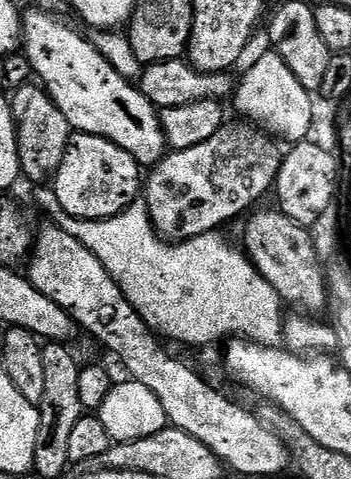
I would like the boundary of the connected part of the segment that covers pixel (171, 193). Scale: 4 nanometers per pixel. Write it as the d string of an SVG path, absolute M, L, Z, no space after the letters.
M248 122L240 123L226 123L213 137L207 138L207 142L199 142L199 146L191 146L191 150L170 151L160 162L152 165L150 172L153 173L150 176L148 173L143 184L143 203L149 209L149 218L158 236L169 242L184 242L218 231L222 227L220 224L235 219L240 212L248 213L254 207L252 204L268 188L270 191L276 185L281 169L282 145L260 128Z

